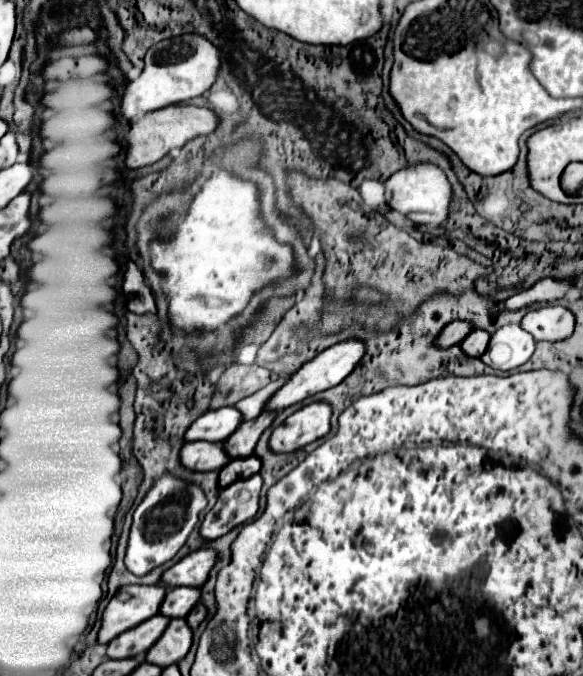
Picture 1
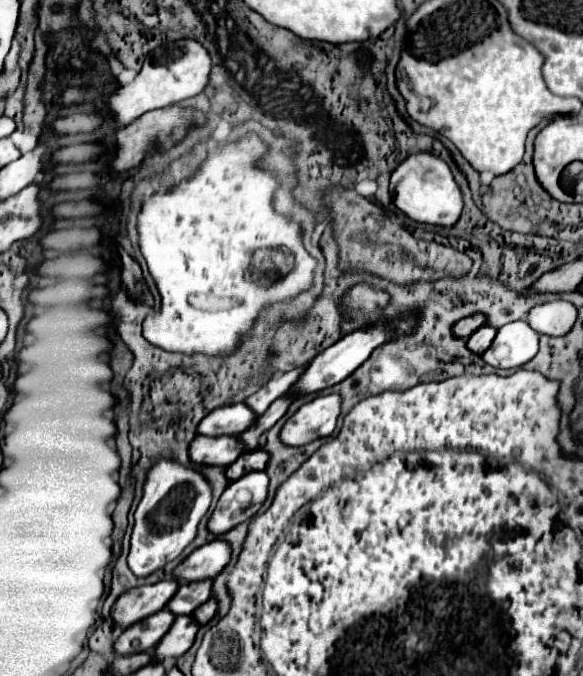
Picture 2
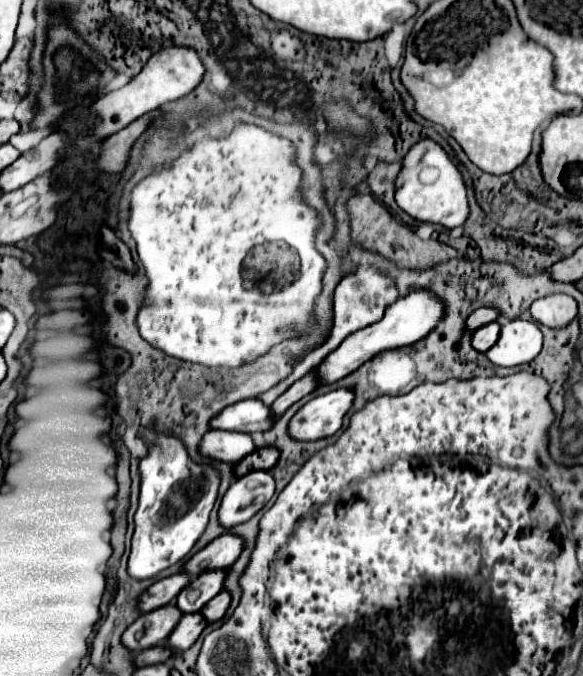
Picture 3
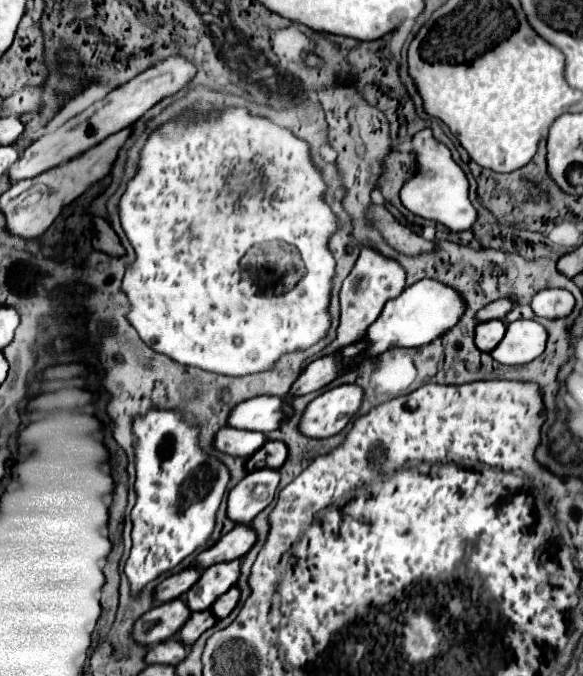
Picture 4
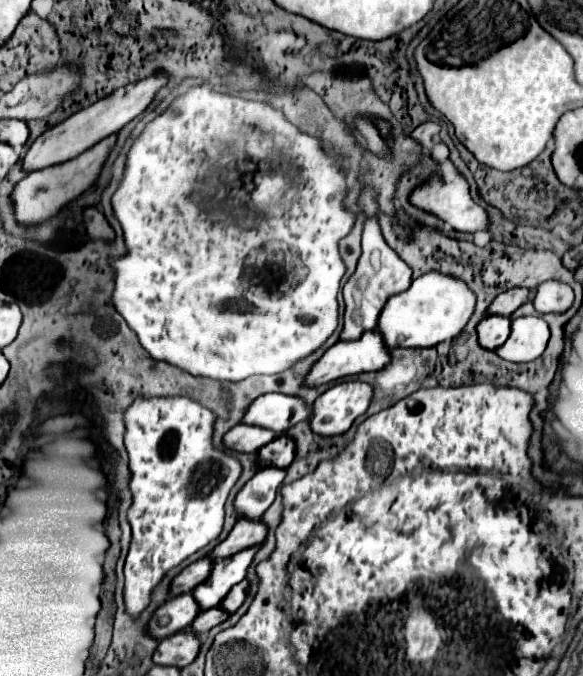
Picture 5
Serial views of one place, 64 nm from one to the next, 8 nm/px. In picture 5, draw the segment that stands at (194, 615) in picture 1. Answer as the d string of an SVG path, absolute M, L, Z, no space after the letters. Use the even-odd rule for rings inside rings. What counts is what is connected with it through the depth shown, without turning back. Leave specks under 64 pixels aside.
M242 580L240 584L236 584L236 588L232 588L232 592L228 592L228 596L224 598L224 602L220 606L226 608L226 612L230 612L230 614L236 612L244 604L244 600L248 596L248 590L250 590L250 582Z

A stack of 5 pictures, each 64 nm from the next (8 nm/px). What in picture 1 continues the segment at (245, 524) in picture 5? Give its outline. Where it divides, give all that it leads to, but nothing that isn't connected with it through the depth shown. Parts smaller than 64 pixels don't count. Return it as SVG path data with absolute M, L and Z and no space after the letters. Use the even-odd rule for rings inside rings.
M200 548L196 552L190 552L170 570L166 570L162 576L162 584L166 584L168 588L202 586L218 562L220 562L220 556L214 548Z

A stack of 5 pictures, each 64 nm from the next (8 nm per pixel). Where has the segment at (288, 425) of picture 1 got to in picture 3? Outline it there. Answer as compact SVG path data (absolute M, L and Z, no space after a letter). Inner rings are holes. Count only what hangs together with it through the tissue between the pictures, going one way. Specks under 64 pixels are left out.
M338 388L312 398L290 420L290 436L296 440L320 440L334 436L344 422L344 416L354 404L354 392Z

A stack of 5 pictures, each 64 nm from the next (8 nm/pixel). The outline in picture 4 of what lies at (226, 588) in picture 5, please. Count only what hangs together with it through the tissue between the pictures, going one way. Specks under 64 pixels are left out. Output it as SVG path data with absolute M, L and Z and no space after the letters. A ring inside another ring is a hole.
M236 558L236 560L220 562L206 568L200 580L184 594L184 598L188 600L188 606L192 610L210 610L212 604L238 582L242 562L244 558Z

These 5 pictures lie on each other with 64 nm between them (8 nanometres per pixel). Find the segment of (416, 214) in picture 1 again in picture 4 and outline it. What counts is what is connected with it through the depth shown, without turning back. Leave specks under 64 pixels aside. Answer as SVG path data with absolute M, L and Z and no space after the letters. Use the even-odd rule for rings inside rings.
M424 128L424 130L416 132L414 138L412 138L412 144L414 144L416 154L418 154L418 172L416 172L414 178L410 178L404 184L404 188L400 192L402 204L410 212L414 212L422 218L436 220L436 222L448 226L452 232L472 230L472 226L478 220L478 212L476 212L476 208L472 206L472 202L468 198L466 174L452 160L450 150L432 136L430 128Z

